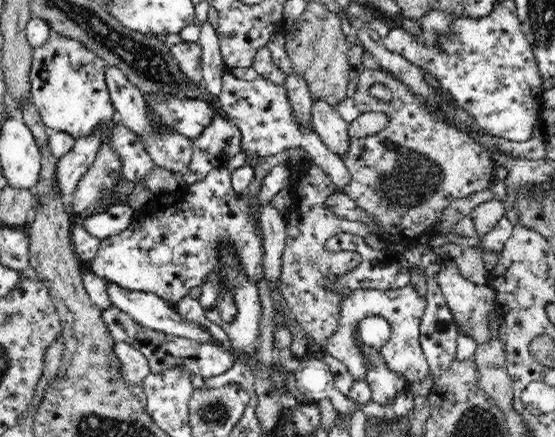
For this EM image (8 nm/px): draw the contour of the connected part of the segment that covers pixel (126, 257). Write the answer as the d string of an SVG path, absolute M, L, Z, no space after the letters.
M222 166L208 172L208 176L195 182L194 186L182 187L182 190L166 194L162 202L150 201L147 204L148 214L140 214L140 220L130 222L128 228L117 236L101 239L98 253L91 262L92 273L120 288L157 294L172 305L188 296L191 288L202 286L208 279L217 279L217 290L221 293L217 300L217 308L225 323L232 323L232 320L236 320L238 309L236 309L234 290L231 289L232 284L227 278L226 266L220 265L220 251L224 248L233 248L233 255L240 260L241 268L245 271L249 283L259 283L265 274L262 269L262 256L265 256L265 251L262 250L262 230L261 236L256 236L254 224L250 224L248 200L236 198L232 187L234 185L231 183L231 171Z

